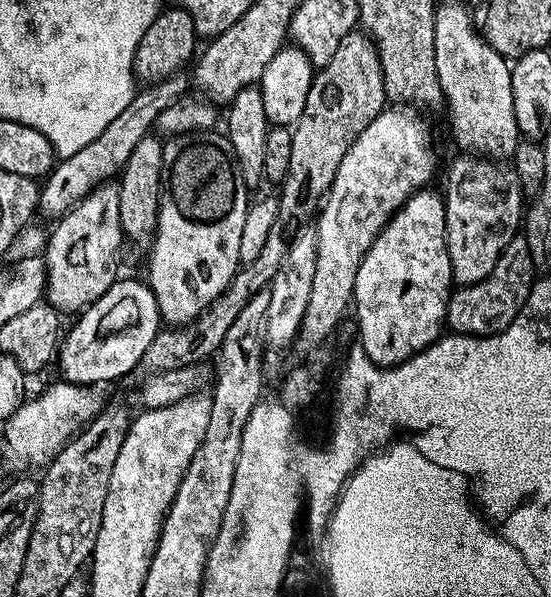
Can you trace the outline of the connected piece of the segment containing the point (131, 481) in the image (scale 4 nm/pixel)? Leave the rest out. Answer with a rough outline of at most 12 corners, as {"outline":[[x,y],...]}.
{"outline":[[211,396],[140,411],[113,462],[89,572],[145,556]]}

